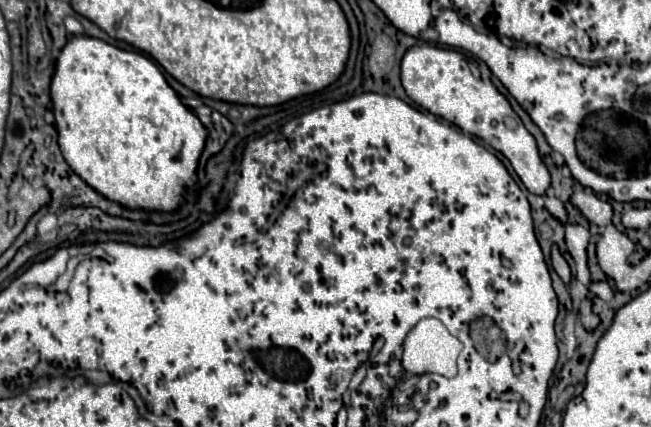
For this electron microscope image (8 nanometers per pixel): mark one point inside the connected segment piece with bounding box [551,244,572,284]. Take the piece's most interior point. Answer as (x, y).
(558, 263)

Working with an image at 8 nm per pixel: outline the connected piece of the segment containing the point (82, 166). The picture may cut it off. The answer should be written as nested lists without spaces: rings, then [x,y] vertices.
[[[70,36],[68,44],[64,46],[58,62],[56,62],[56,72],[52,78],[52,86],[50,86],[50,94],[52,94],[52,104],[54,104],[54,118],[56,118],[56,128],[58,128],[58,144],[60,150],[68,162],[68,166],[90,186],[94,188],[98,194],[106,196],[112,202],[122,204],[124,208],[132,208],[132,210],[158,210],[158,212],[174,212],[182,202],[184,202],[184,192],[188,188],[188,184],[192,184],[196,180],[196,168],[198,168],[198,160],[202,156],[206,138],[208,138],[208,130],[206,126],[198,120],[198,116],[188,110],[186,104],[182,104],[180,96],[170,88],[170,84],[166,82],[164,74],[160,72],[160,68],[146,58],[140,52],[130,52],[130,50],[120,50],[112,44],[106,44],[104,40],[98,38],[90,38],[90,36]]]

